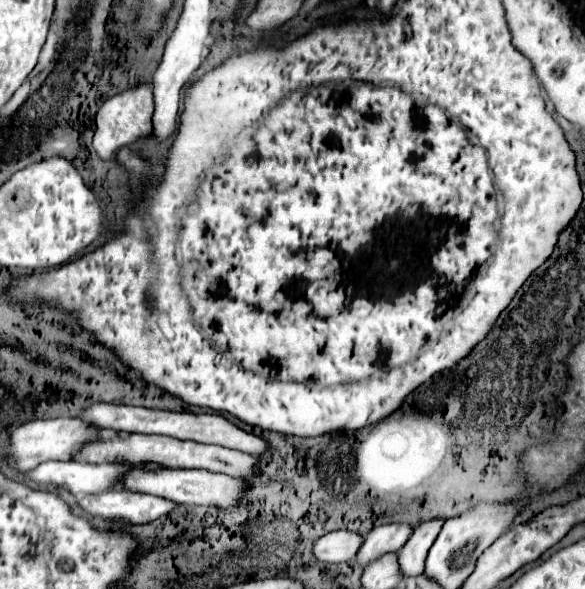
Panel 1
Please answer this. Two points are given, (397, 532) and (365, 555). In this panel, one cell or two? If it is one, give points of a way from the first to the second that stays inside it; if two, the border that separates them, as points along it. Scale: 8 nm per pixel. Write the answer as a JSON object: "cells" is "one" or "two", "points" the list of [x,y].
{"cells":"one","points":[[384,545]]}

